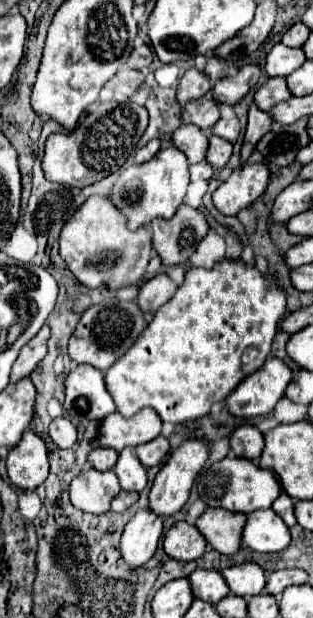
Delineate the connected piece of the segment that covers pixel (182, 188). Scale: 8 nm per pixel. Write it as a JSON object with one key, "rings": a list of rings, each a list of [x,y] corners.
{"rings":[[[166,146],[158,150],[158,154],[140,166],[126,168],[120,178],[114,182],[108,198],[110,202],[126,216],[128,228],[138,230],[148,226],[154,218],[172,218],[178,206],[184,202],[188,190],[188,158],[174,146]]]}

